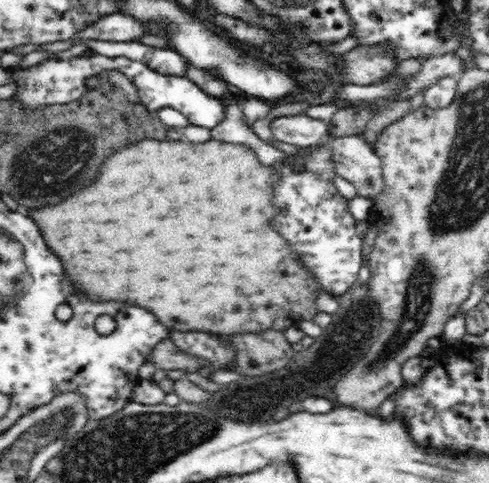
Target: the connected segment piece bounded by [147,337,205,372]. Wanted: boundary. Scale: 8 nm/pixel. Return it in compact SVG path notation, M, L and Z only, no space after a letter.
M168 337L156 344L152 352L149 352L147 360L152 362L156 368L161 368L165 371L188 370L197 372L200 367L205 365L205 360L200 360L178 350L175 342Z

